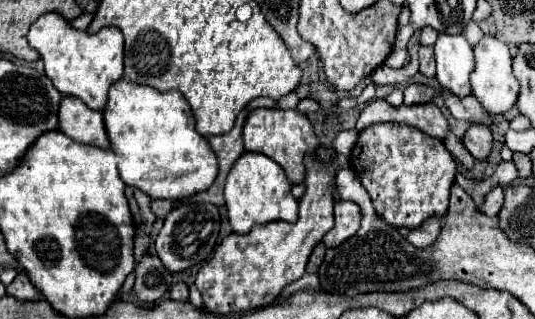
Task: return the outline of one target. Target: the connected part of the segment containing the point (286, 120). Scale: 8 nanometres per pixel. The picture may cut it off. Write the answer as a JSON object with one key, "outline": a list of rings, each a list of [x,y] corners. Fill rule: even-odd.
{"outline":[[[259,108],[253,110],[243,126],[243,142],[247,152],[261,152],[275,160],[287,174],[291,184],[301,184],[305,180],[305,154],[315,154],[321,146],[321,140],[317,138],[313,124],[309,122],[307,114],[301,114],[297,110],[267,110]]]}

